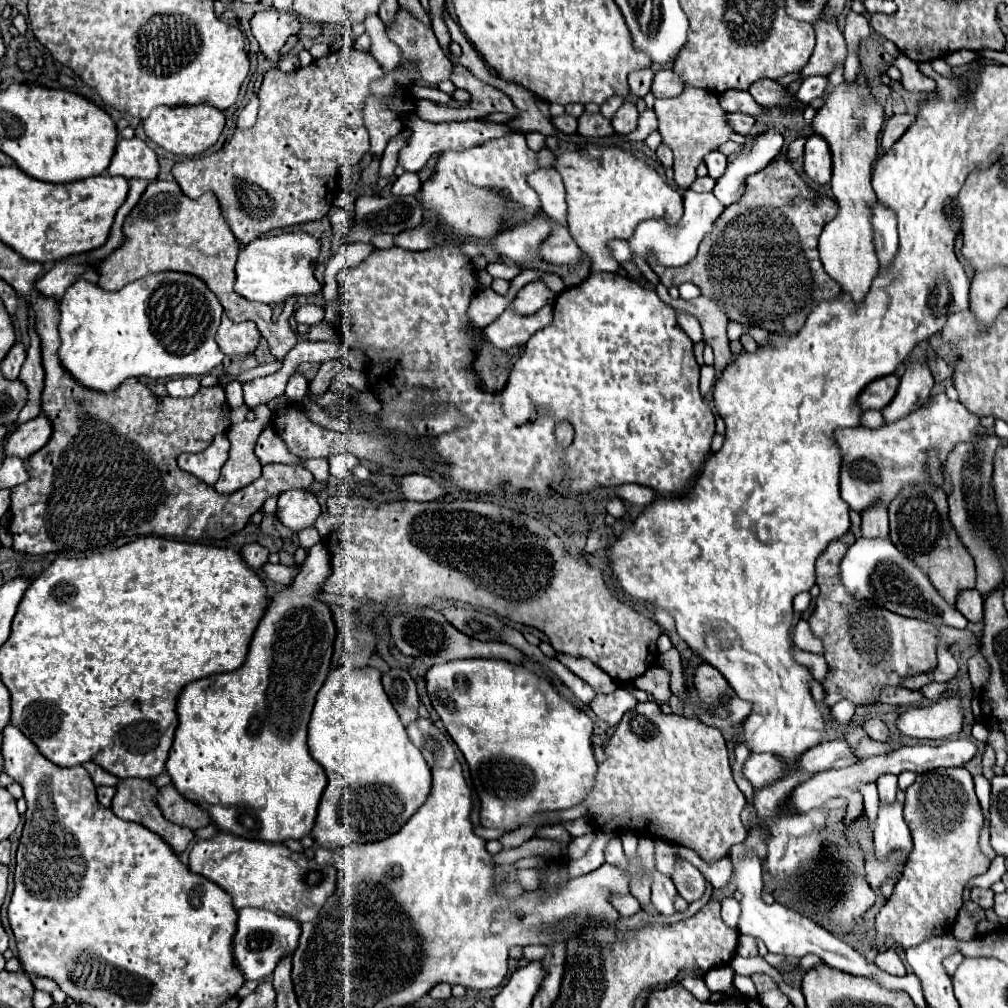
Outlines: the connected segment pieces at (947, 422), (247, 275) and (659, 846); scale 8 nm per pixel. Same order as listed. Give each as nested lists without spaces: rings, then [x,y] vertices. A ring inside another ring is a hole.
[[[947,394],[933,396],[925,406],[907,414],[905,418],[885,424],[881,428],[839,428],[835,430],[835,442],[843,454],[841,462],[841,492],[843,500],[855,512],[865,512],[873,504],[889,506],[905,484],[931,486],[931,472],[927,454],[935,450],[941,460],[941,472],[945,476],[945,460],[959,442],[971,442],[977,436],[979,418],[975,418],[961,402],[949,400]]]
[[[291,232],[279,236],[265,236],[249,242],[237,260],[235,292],[247,300],[263,304],[287,302],[291,296],[315,294],[321,284],[315,280],[315,264],[321,252],[321,242],[305,232]]]
[[[655,840],[655,868],[667,876],[673,874],[673,866],[679,862],[675,854],[675,846],[665,840]]]

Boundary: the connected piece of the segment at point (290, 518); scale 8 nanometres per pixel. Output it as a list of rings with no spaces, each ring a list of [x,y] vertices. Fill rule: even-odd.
[[[287,490],[279,496],[277,518],[283,526],[299,532],[301,528],[313,526],[315,518],[321,514],[321,506],[313,492],[309,490]]]

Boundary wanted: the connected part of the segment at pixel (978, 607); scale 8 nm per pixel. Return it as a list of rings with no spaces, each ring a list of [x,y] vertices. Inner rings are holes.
[[[963,590],[957,598],[957,610],[969,622],[983,622],[983,598],[977,590]]]

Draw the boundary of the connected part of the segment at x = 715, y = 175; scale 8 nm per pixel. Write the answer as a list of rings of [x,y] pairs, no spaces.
[[[709,152],[705,156],[705,164],[709,168],[709,176],[713,180],[719,180],[723,176],[723,172],[727,170],[727,158],[721,152]]]

